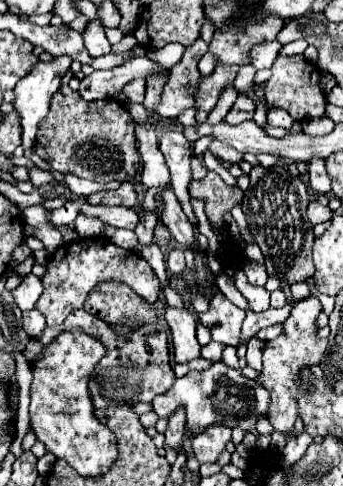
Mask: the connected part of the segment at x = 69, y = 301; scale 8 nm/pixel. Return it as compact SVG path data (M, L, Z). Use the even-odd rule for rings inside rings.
M88 238L74 240L70 244L62 244L48 260L48 270L40 278L44 284L44 292L36 302L36 308L46 316L48 326L58 326L66 320L72 310L82 308L90 290L102 280L116 278L128 284L140 298L148 304L154 304L160 294L160 280L146 260L142 260L136 252L124 250L116 244L110 244L106 238ZM106 264L106 266L104 266Z

